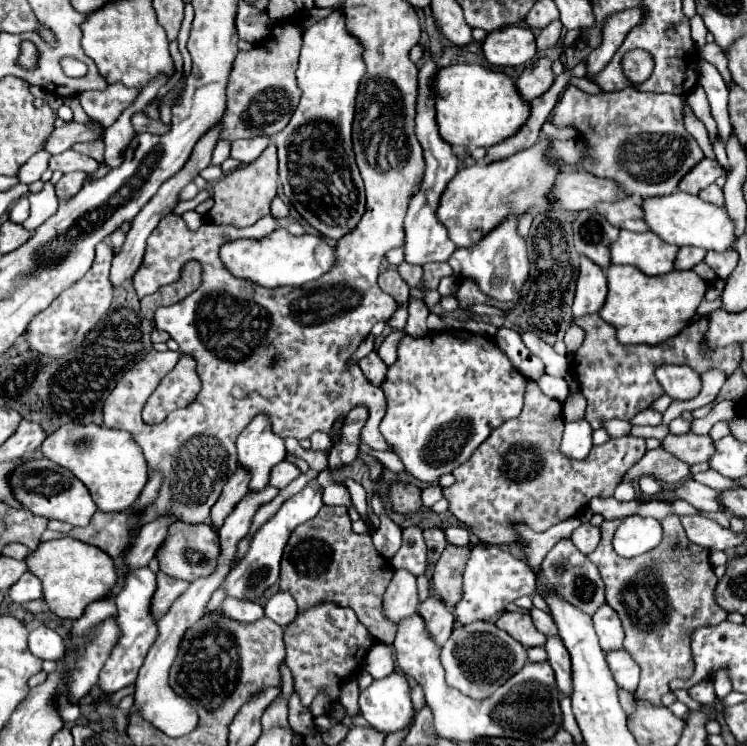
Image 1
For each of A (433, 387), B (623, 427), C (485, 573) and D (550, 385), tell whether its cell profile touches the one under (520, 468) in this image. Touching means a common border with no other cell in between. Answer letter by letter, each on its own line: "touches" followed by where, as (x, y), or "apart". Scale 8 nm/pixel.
A: touches (495, 429)
B: touches (620, 435)
C: touches (490, 544)
D: touches (547, 395)

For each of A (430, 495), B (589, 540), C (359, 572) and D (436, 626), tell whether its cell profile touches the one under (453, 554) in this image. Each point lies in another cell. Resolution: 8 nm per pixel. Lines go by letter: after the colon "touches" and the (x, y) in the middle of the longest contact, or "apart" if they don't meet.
A: apart
B: apart
C: apart
D: touches (444, 602)

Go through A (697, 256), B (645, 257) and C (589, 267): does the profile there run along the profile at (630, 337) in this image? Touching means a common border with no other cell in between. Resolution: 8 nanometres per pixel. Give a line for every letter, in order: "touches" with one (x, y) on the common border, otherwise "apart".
A: touches (682, 270)
B: touches (641, 270)
C: touches (607, 290)

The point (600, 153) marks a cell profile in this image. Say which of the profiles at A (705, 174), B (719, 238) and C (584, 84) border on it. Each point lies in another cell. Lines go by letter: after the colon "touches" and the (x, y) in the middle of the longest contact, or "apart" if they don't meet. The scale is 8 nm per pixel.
A: touches (689, 170)
B: touches (658, 195)
C: touches (584, 91)

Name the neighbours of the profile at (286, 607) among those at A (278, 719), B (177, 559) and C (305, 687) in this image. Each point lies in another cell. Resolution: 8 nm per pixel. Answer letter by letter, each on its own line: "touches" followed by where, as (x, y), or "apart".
A: apart
B: apart
C: touches (292, 621)

